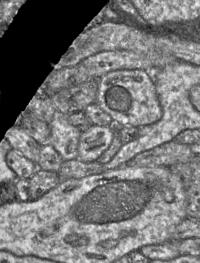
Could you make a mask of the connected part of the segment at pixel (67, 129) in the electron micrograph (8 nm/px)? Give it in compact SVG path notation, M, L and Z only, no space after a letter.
M56 111L50 122L50 130L48 144L55 148L64 161L76 159L81 131L69 123L67 115Z

